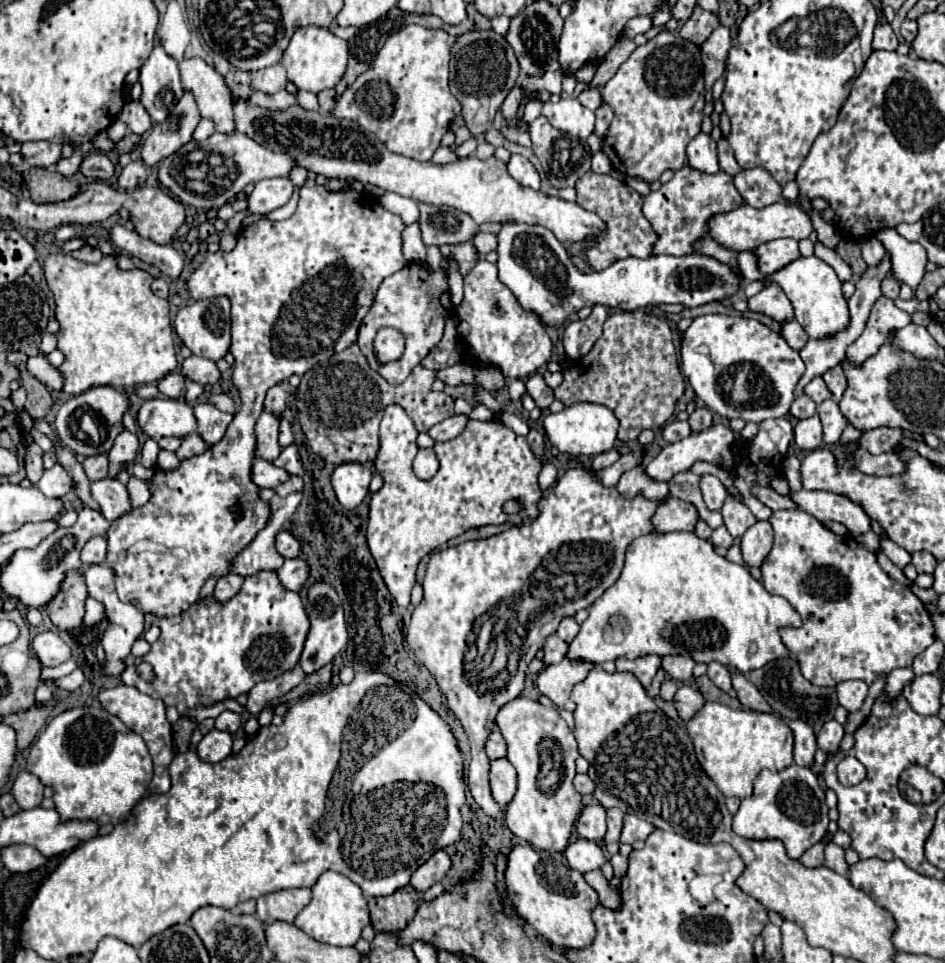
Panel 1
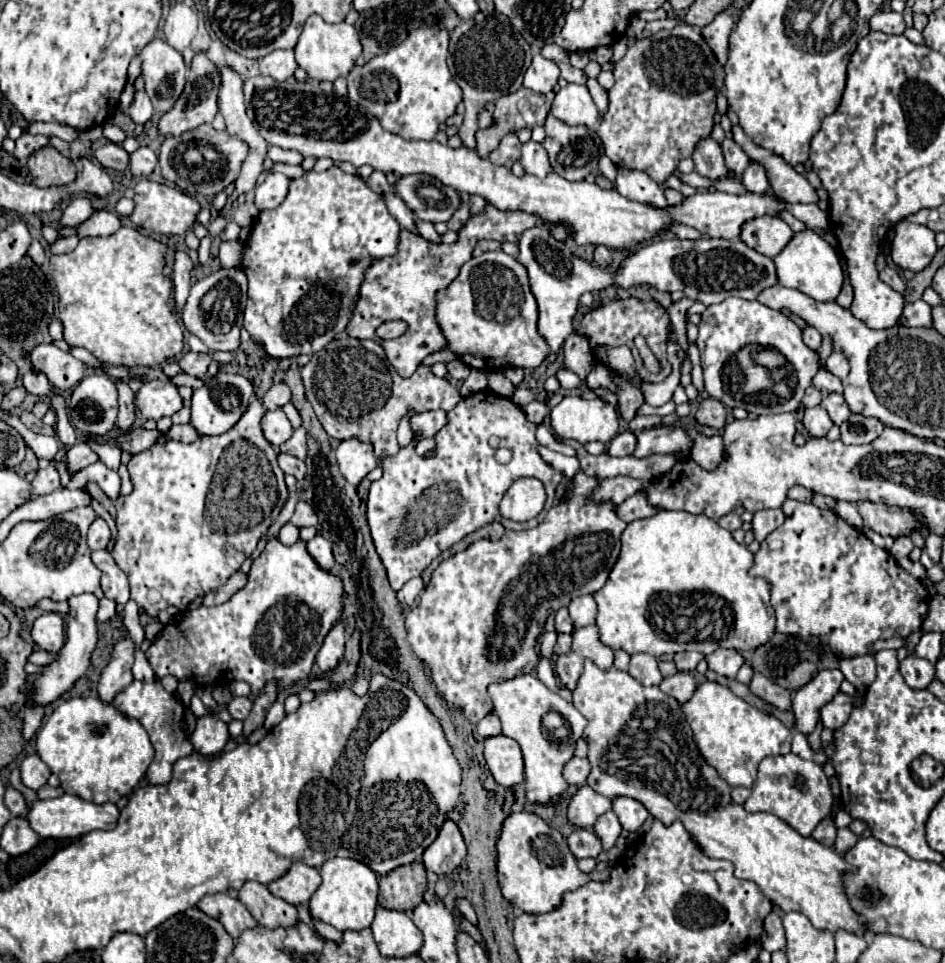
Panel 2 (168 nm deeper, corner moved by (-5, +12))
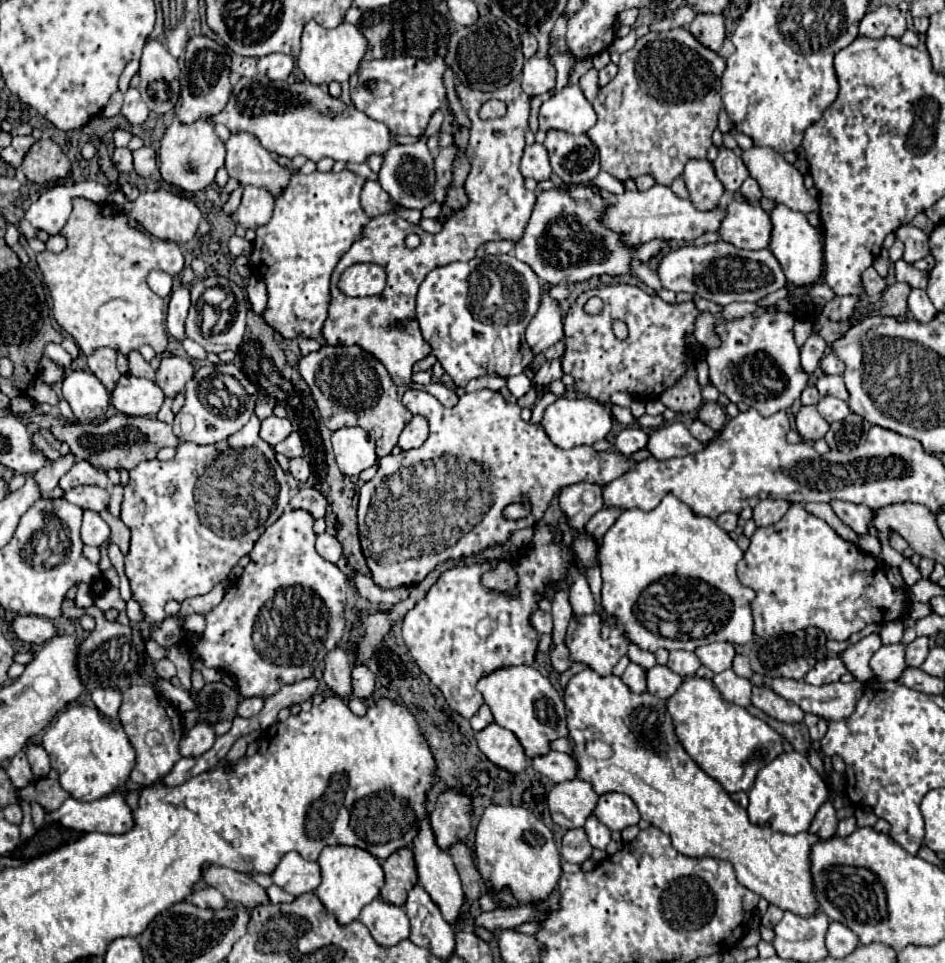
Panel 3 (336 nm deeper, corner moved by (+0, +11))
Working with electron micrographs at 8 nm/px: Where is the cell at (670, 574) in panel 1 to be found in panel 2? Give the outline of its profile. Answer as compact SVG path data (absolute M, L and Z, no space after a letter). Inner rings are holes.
M662 510L652 518L644 518L644 520L634 520L626 526L626 530L622 532L622 552L620 558L616 562L616 566L612 568L608 582L604 584L602 590L598 590L594 594L594 600L598 604L598 614L596 614L596 626L600 632L600 642L606 644L612 650L624 650L628 654L636 654L636 652L648 652L654 656L662 656L666 652L676 654L682 650L696 650L704 656L712 654L716 648L728 648L728 650L738 650L738 652L748 652L748 650L756 650L762 644L766 644L772 636L774 636L774 628L776 628L776 616L774 616L774 608L770 604L770 584L764 578L754 578L748 574L748 570L754 566L754 556L752 552L744 546L738 544L732 534L724 528L720 528L714 520L704 518L704 516L694 516L682 510Z

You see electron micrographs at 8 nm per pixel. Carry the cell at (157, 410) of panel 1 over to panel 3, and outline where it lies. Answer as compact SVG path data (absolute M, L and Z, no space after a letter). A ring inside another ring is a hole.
M129 373L121 375L115 389L111 391L111 405L125 415L155 415L165 395L159 391L155 381L139 379Z

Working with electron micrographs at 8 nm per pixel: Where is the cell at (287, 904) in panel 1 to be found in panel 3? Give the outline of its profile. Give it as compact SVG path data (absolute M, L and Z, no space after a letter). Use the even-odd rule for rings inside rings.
M291 851L281 859L271 877L275 885L299 897L301 893L315 891L321 885L321 867L315 861L303 859L297 851Z

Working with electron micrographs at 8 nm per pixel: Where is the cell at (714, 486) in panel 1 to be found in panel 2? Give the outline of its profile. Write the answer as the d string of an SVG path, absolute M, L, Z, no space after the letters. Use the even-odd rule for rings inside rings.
M694 434L694 446L692 446L692 460L712 472L720 466L722 462L722 450L724 450L724 444L722 444L722 436L712 436L712 438L706 438L706 436L700 436L700 434Z

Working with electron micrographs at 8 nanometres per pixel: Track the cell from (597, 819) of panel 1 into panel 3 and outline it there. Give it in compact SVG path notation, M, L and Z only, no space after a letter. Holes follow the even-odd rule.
M581 779L557 783L547 793L549 815L553 823L557 823L563 829L583 827L587 817L593 813L597 801L599 795L591 789L587 781Z

